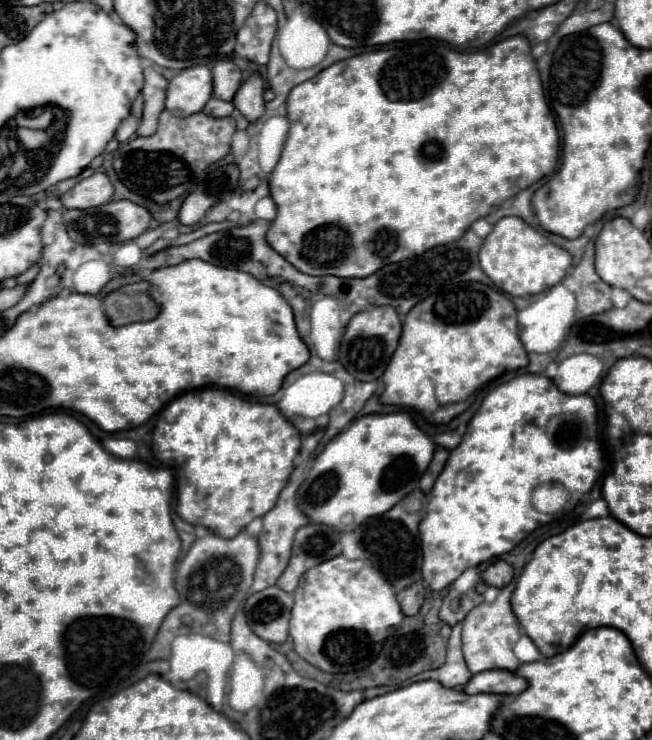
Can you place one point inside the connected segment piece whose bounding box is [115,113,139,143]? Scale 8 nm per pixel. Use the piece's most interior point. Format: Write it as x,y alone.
127,129

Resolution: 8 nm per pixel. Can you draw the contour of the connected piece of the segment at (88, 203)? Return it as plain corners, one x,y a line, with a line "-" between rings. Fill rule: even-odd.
93,173
87,179
81,179
71,191
61,197
61,205
65,209
89,209
103,205
111,199
113,185
105,173

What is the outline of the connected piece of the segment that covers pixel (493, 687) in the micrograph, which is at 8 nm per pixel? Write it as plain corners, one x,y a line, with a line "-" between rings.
491,669
477,673
469,679
465,691
467,693
501,693
501,695
519,695
527,687
527,679
519,679
513,671
507,669

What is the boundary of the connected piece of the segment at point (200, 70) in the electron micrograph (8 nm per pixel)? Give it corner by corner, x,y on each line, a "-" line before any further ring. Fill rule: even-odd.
205,65
187,67
169,81
165,107
173,115
187,117
199,113
203,105
211,99
211,95
211,71

